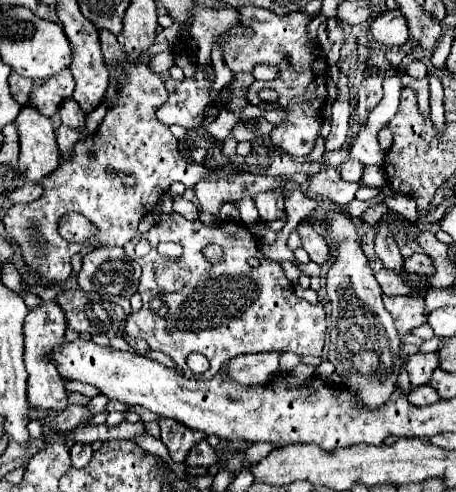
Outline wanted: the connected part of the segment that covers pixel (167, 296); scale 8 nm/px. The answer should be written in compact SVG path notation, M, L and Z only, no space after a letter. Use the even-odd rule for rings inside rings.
M170 213L170 215L164 215L162 221L150 231L138 233L132 241L124 245L124 249L142 267L138 293L144 303L138 313L128 315L126 335L140 337L150 345L150 349L162 351L168 357L172 357L176 365L184 371L184 377L188 379L196 377L186 365L186 357L194 351L206 355L210 361L210 369L204 375L198 375L198 379L212 379L212 375L216 375L222 365L226 365L236 355L244 355L244 353L292 351L300 357L302 355L314 355L314 357L322 355L324 339L326 339L326 311L322 303L312 305L296 297L292 283L286 279L280 263L266 259L266 255L260 249L258 239L252 235L252 231L244 223L218 223L216 227L208 227L200 219L188 221L178 213ZM140 239L146 239L152 247L150 253L144 257L134 255L134 245ZM160 241L172 241L172 243L184 245L184 255L178 259L168 259L168 257L158 255L156 245ZM210 243L218 243L224 249L220 263L208 263L208 259L204 257L202 251ZM168 327L172 327L174 331L168 333L166 331Z

